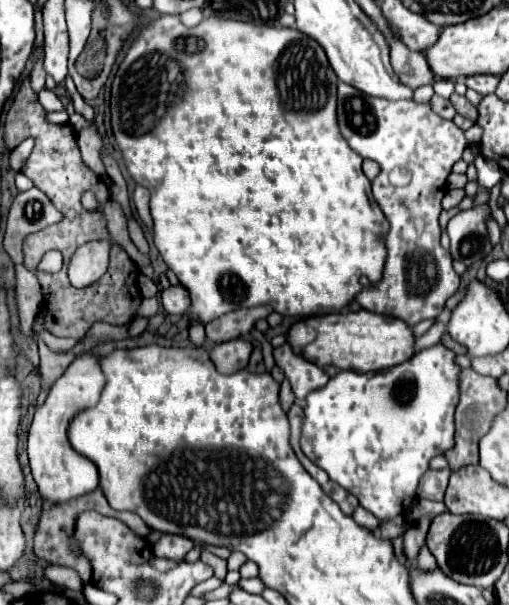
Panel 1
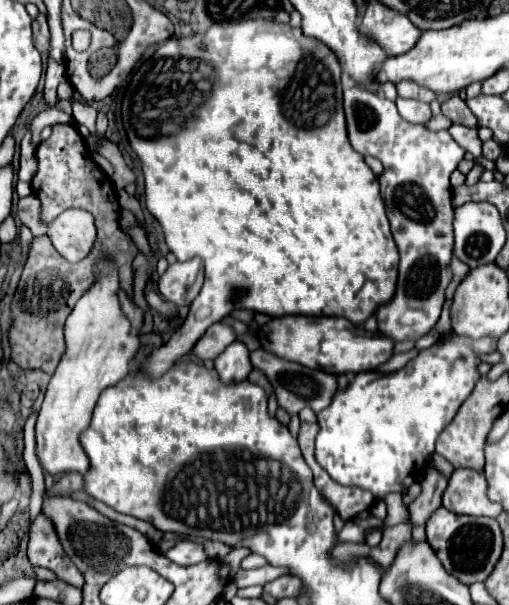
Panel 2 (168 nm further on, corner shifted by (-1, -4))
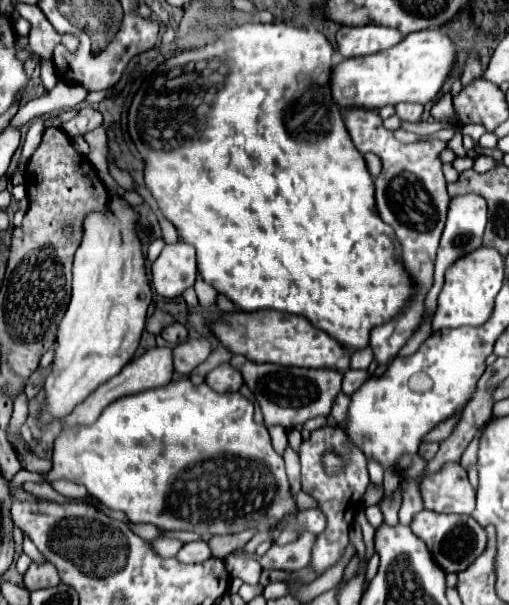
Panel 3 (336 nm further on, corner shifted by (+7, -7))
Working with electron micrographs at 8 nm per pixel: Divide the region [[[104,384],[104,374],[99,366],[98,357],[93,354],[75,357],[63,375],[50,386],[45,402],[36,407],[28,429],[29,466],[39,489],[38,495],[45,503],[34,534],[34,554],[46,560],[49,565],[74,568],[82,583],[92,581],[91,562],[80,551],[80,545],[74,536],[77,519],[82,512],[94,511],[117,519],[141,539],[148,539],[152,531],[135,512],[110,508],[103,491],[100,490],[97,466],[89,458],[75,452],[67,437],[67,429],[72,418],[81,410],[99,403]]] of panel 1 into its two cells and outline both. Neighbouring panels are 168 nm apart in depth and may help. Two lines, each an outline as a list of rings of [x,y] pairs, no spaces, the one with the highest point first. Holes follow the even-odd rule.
[[[95,355],[75,357],[60,378],[50,386],[47,399],[36,407],[28,429],[27,453],[33,479],[38,486],[38,495],[45,504],[67,503],[88,492],[100,489],[100,475],[97,466],[75,452],[67,437],[69,423],[74,416],[87,407],[99,403],[105,384],[104,374]]]
[[[100,489],[94,490],[94,492],[88,492],[87,495],[79,496],[74,500],[68,500],[67,503],[57,505],[45,504],[36,533],[34,534],[34,554],[40,559],[46,560],[49,565],[74,568],[80,575],[82,583],[90,583],[92,581],[92,566],[90,560],[80,551],[80,545],[78,545],[74,534],[79,515],[86,511],[99,512],[103,516],[117,519],[126,525],[126,527],[129,527],[130,531],[141,539],[148,539],[152,531],[152,528],[147,526],[147,523],[139,515],[135,514],[135,512],[118,511],[110,508],[103,495],[103,491]]]

